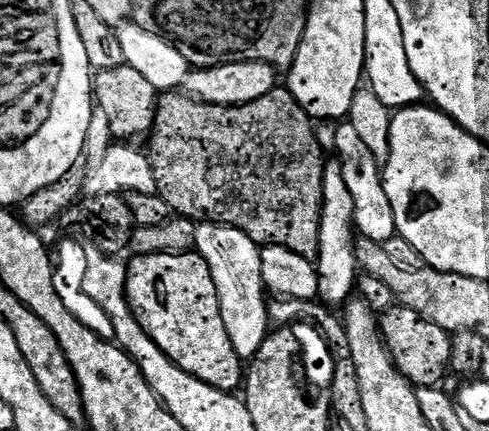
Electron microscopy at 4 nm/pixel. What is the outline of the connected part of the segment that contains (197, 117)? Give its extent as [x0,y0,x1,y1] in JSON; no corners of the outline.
[147,85,327,260]

